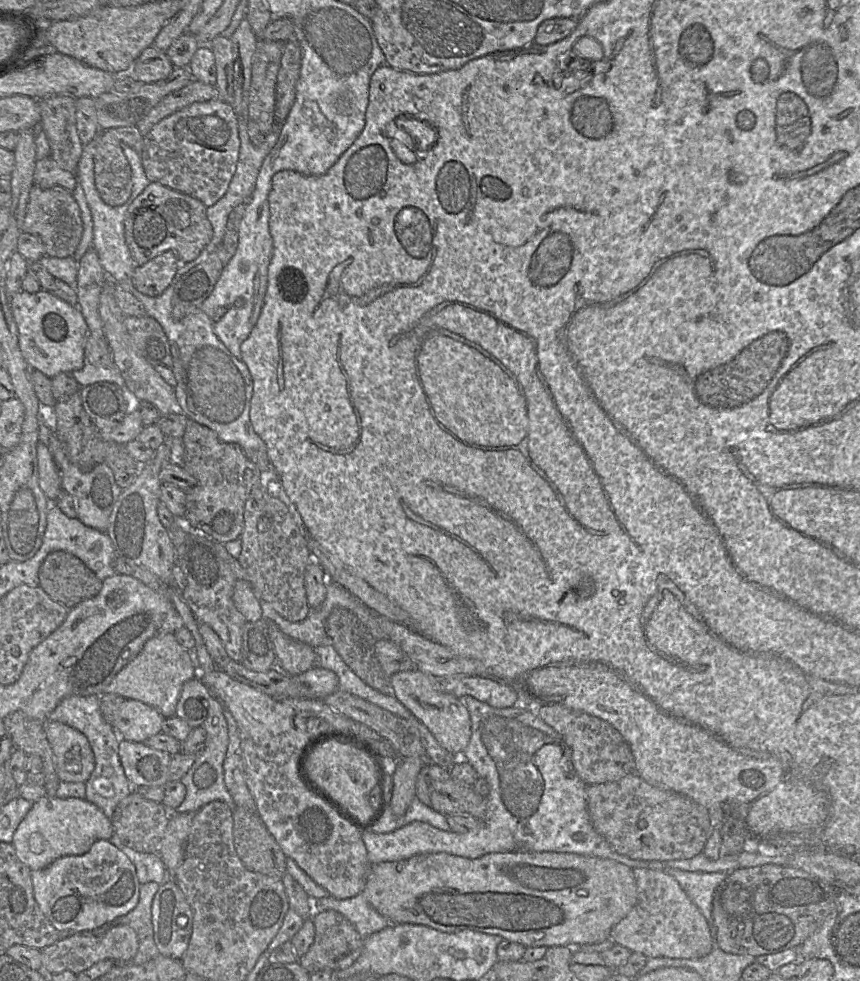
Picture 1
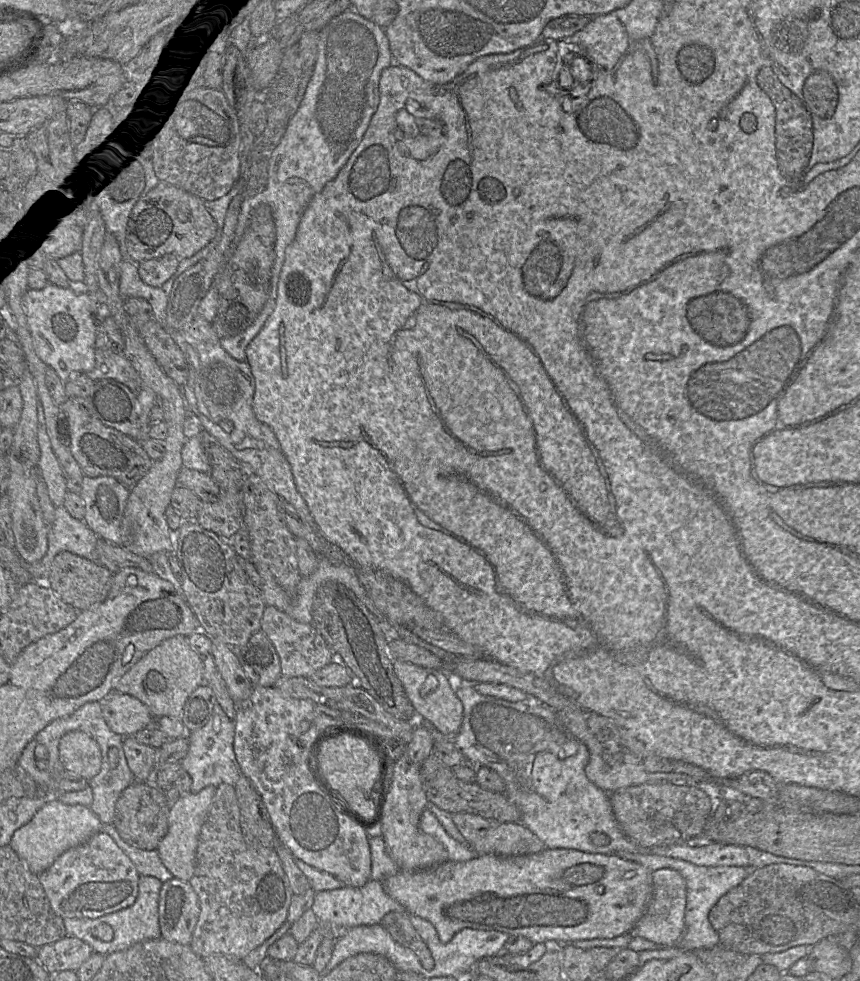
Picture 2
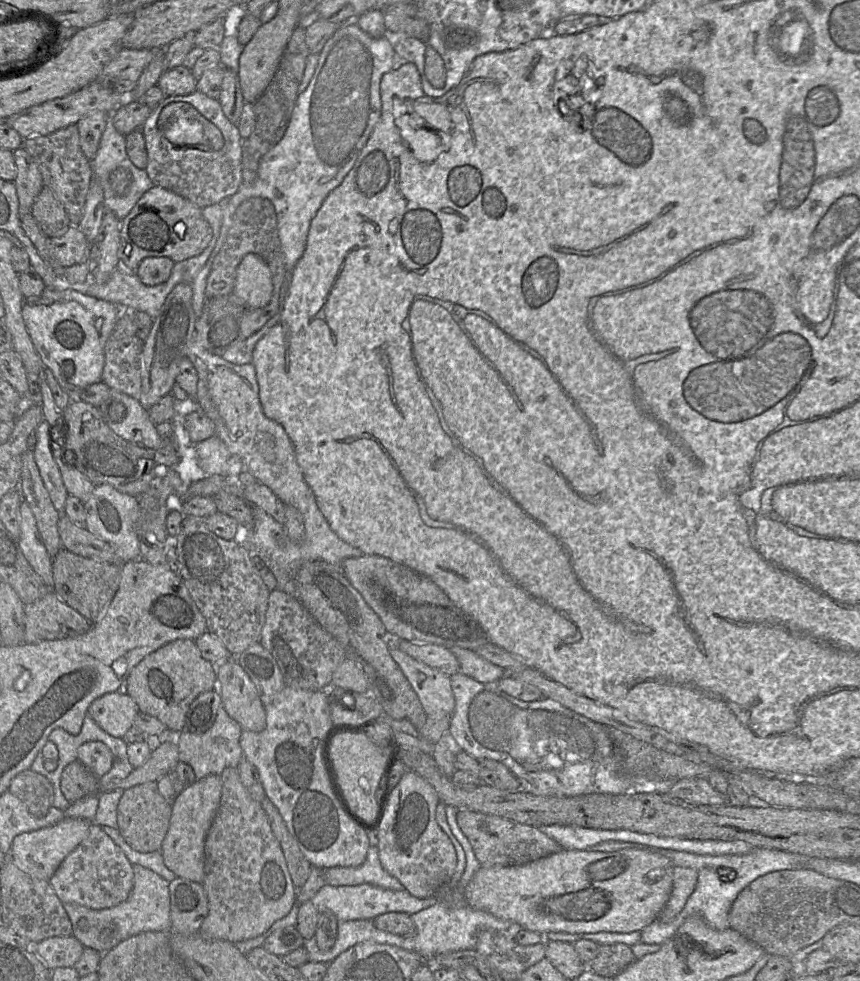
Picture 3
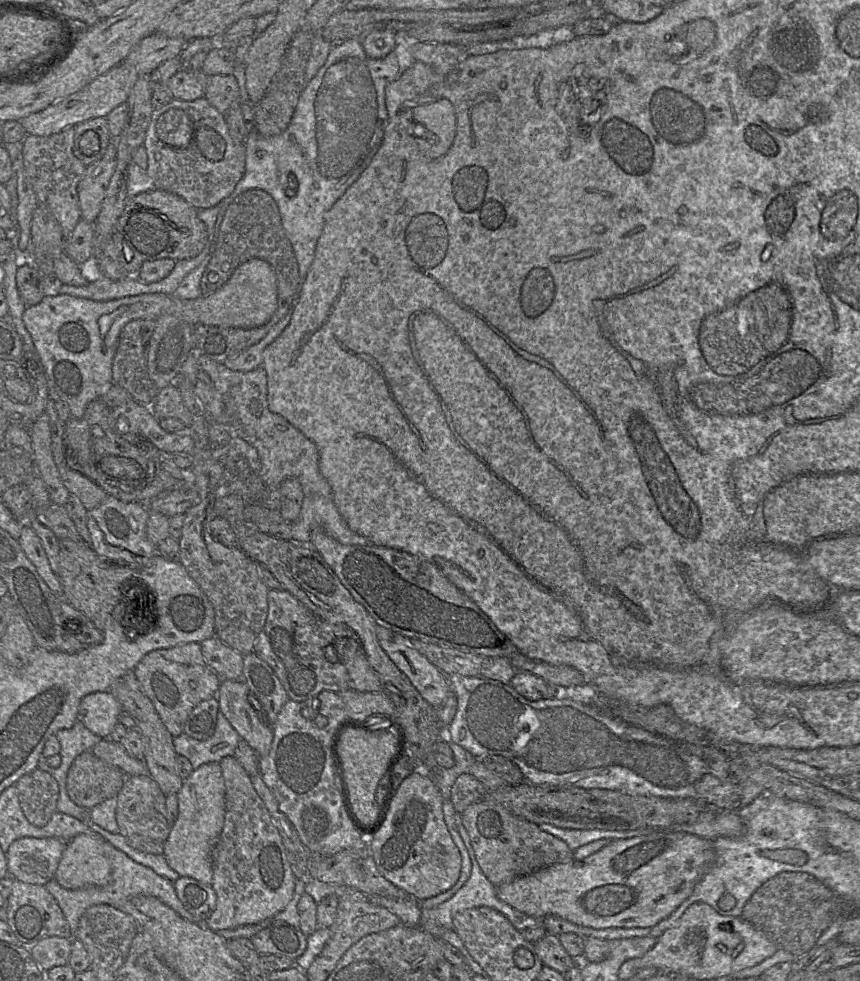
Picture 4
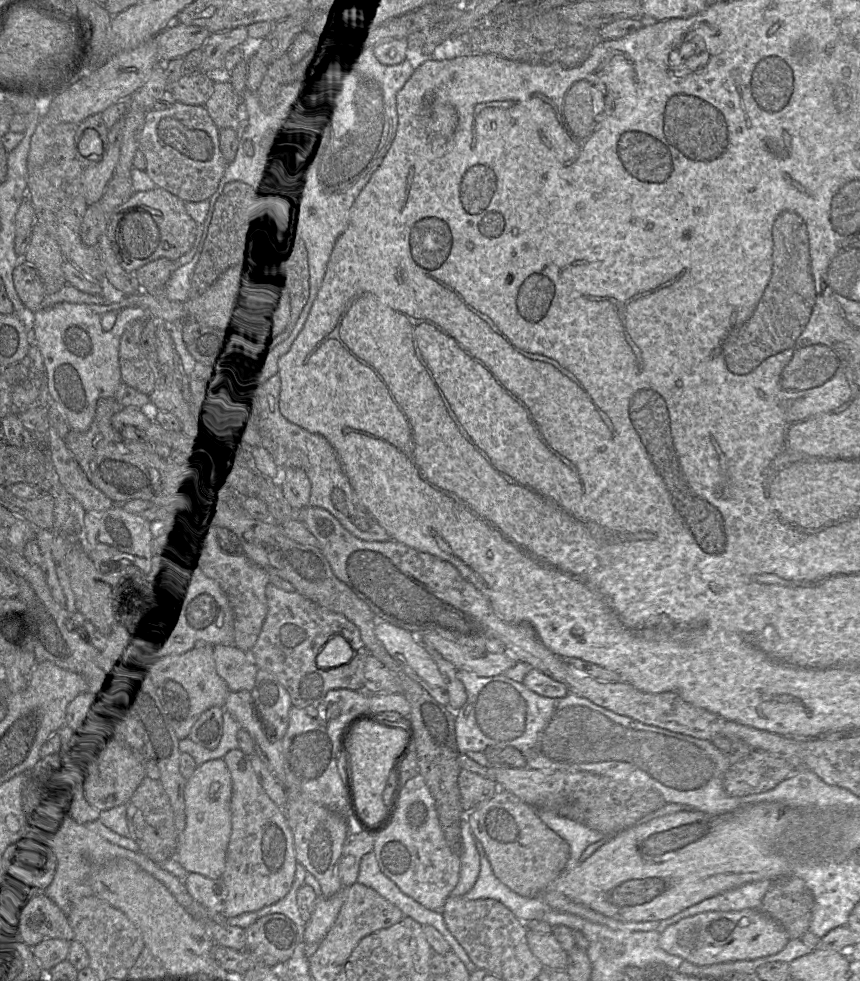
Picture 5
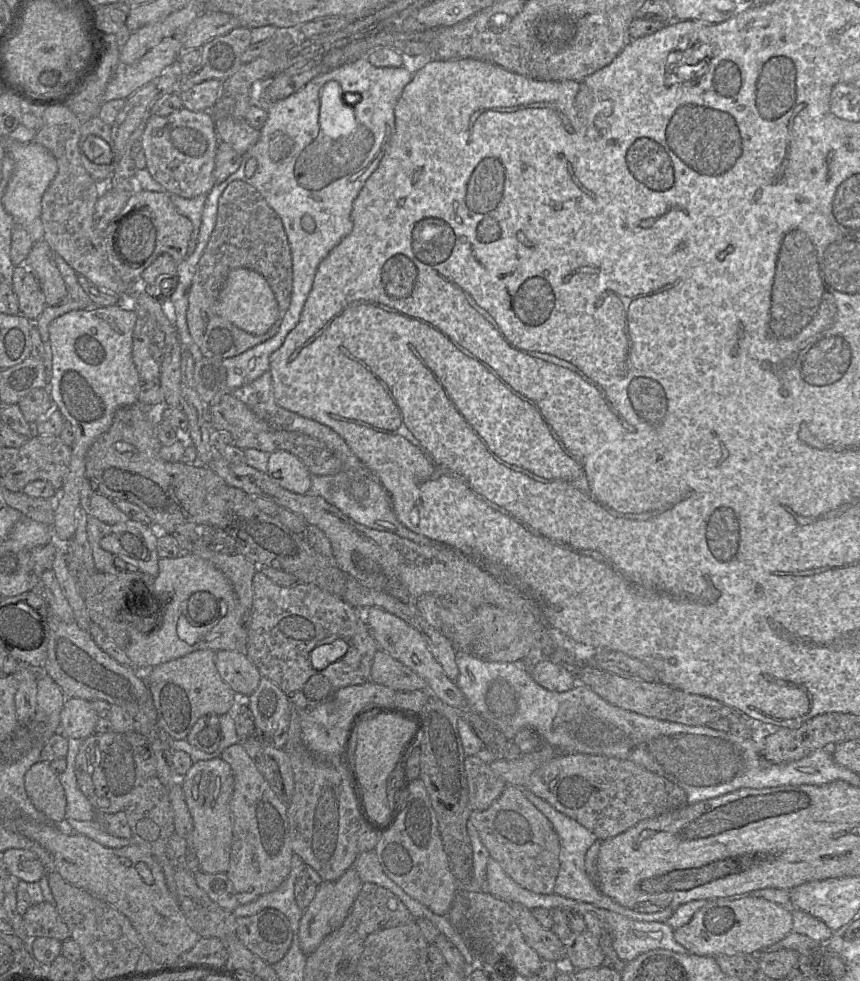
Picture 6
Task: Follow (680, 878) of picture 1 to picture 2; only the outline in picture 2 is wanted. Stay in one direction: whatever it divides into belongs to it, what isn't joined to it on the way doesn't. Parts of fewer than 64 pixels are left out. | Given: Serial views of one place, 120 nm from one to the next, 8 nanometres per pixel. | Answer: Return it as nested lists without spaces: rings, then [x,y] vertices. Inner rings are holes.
[[[631,852],[615,853],[620,858],[636,862],[650,871],[673,869],[678,871],[686,882],[685,930],[676,946],[682,950],[695,951],[713,948],[719,944],[719,936],[709,921],[709,913],[718,900],[734,887],[740,885],[756,869],[751,866],[698,866],[693,863],[659,855]]]

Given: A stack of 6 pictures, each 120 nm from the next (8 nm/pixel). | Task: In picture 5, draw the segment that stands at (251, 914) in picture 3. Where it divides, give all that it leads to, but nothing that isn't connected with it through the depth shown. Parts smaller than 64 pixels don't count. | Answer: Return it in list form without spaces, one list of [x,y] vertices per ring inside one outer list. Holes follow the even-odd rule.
[[[239,748],[223,757],[232,781],[230,799],[231,835],[222,879],[227,888],[226,918],[257,911],[281,900],[290,891],[296,857],[293,834],[285,812],[266,794],[252,768],[249,757]]]

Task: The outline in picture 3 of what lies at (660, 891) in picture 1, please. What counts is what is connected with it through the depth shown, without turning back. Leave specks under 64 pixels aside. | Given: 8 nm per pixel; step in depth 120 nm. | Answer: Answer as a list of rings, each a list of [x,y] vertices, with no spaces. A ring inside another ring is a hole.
[[[675,866],[671,895],[665,907],[660,912],[658,920],[668,923],[680,914],[696,887],[697,879],[697,870]]]

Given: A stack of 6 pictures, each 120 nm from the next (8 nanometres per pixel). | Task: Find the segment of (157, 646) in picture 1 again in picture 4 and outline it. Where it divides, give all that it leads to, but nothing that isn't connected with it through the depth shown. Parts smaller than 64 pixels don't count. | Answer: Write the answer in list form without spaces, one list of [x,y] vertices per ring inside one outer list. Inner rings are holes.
[[[200,643],[153,650],[138,662],[133,672],[173,737],[184,732],[185,723],[195,706],[204,700],[217,698],[221,682],[220,677],[207,665]]]

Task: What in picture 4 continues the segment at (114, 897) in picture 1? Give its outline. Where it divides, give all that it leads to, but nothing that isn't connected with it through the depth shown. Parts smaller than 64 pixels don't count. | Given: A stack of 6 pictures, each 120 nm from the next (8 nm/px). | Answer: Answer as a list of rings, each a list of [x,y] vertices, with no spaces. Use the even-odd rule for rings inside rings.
[[[79,834],[67,843],[55,880],[69,890],[105,886],[111,880],[111,865],[101,842],[87,834]]]

